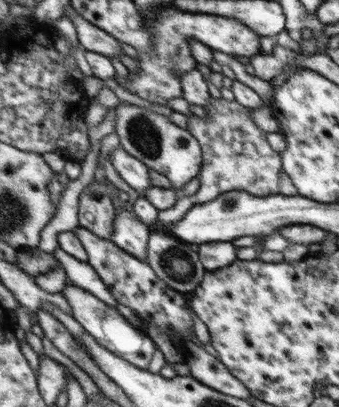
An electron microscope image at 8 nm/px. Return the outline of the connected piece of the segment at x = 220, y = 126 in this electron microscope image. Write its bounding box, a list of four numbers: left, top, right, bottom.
[157,97,282,226]

